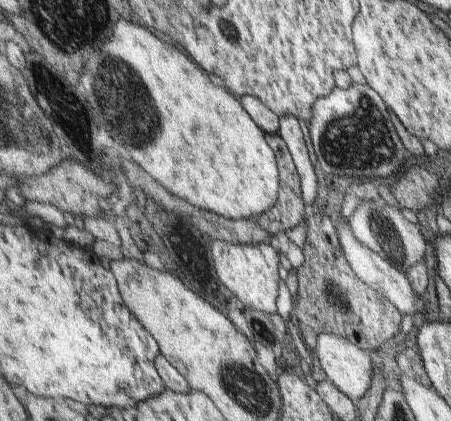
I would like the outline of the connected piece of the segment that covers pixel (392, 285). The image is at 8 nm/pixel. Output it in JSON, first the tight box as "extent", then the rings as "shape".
{"extent":[338,215,423,315],"shape":[[[339,215],[340,224],[338,231],[342,250],[346,255],[346,260],[350,263],[352,270],[365,283],[368,283],[374,290],[377,290],[382,296],[390,299],[393,305],[403,314],[413,315],[416,311],[423,310],[423,301],[421,297],[414,293],[409,285],[408,276],[401,271],[398,265],[393,264],[380,252],[375,251],[368,245],[365,245],[357,236],[356,229],[353,228],[352,219],[346,219],[343,215]]]}

